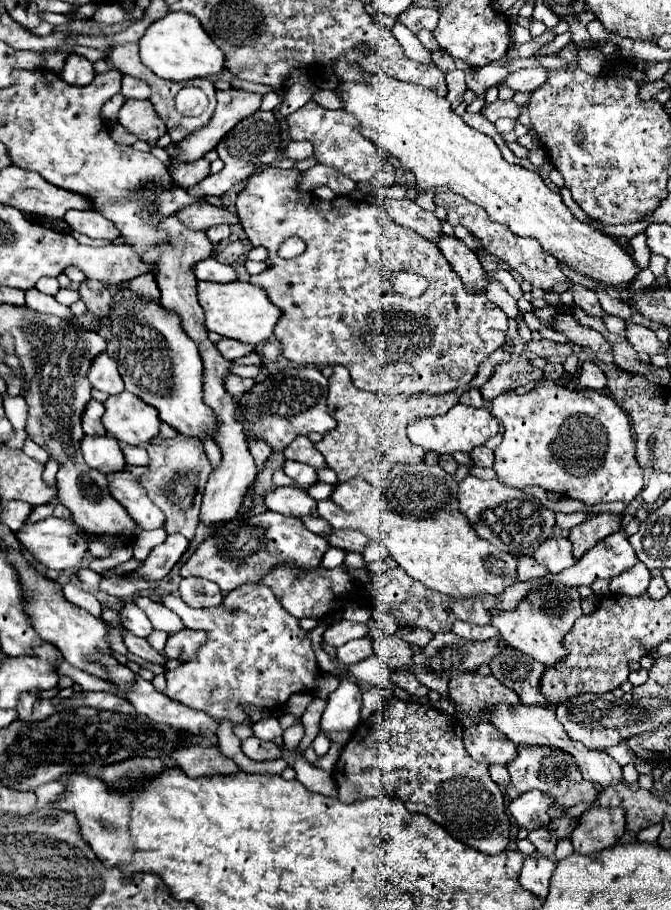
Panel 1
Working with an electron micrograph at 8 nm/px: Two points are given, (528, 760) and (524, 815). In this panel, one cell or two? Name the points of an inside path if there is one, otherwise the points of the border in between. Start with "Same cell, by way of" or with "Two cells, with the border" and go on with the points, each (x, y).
Two cells, with the border (511, 801), (520, 798), (524, 793), (530, 791), (541, 791), (545, 794), (548, 794), (554, 800), (555, 805)

